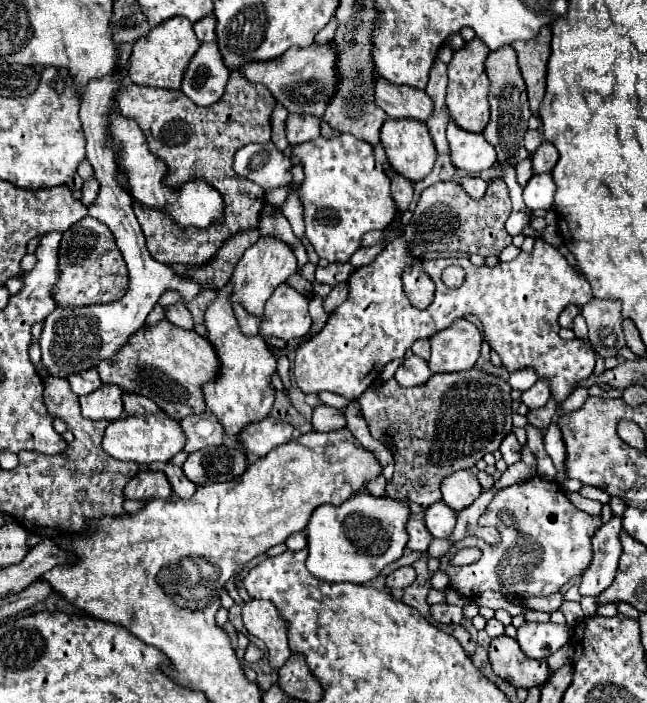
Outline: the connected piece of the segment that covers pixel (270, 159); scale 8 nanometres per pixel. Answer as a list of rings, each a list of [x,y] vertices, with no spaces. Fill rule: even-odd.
[[[274,142],[266,144],[248,144],[236,152],[234,170],[260,184],[264,190],[286,186],[292,180],[292,164],[290,160],[274,146]]]

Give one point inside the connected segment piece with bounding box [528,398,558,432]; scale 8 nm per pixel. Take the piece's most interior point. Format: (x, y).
(541, 418)

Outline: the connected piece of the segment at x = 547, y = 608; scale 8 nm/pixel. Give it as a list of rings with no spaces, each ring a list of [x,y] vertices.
[[[554,592],[550,596],[544,596],[544,598],[526,598],[524,604],[530,608],[530,610],[540,610],[540,612],[554,612],[560,608],[560,604],[564,602],[562,594],[560,592]]]

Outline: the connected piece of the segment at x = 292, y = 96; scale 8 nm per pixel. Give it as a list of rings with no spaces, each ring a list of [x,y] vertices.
[[[328,42],[322,46],[312,44],[310,48],[292,46],[280,58],[270,62],[252,62],[242,68],[242,72],[250,82],[260,82],[270,88],[276,102],[282,104],[290,114],[310,114],[322,118],[328,102],[332,102],[336,94],[336,62],[338,56],[334,54],[332,44]]]

